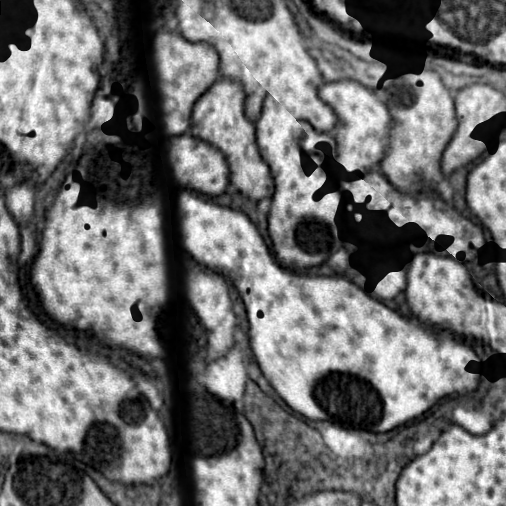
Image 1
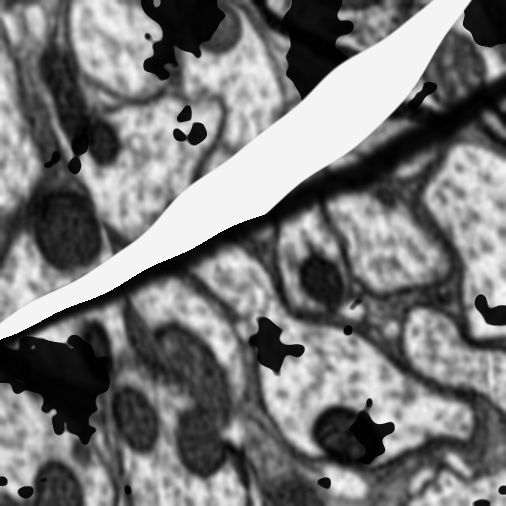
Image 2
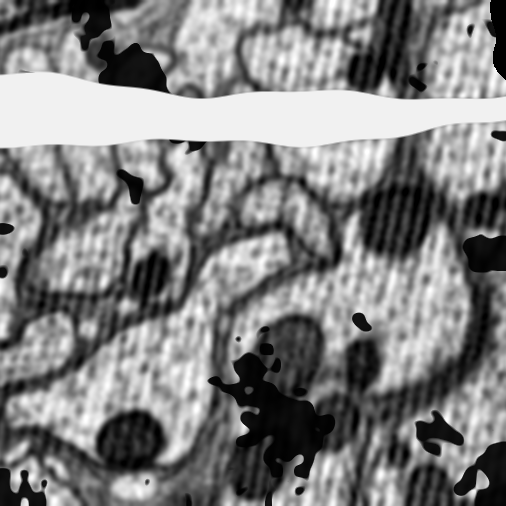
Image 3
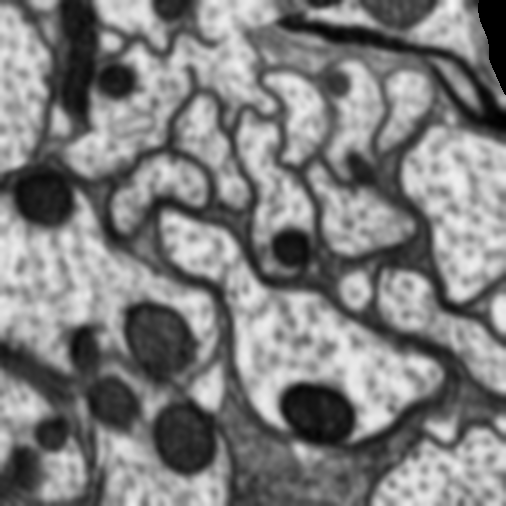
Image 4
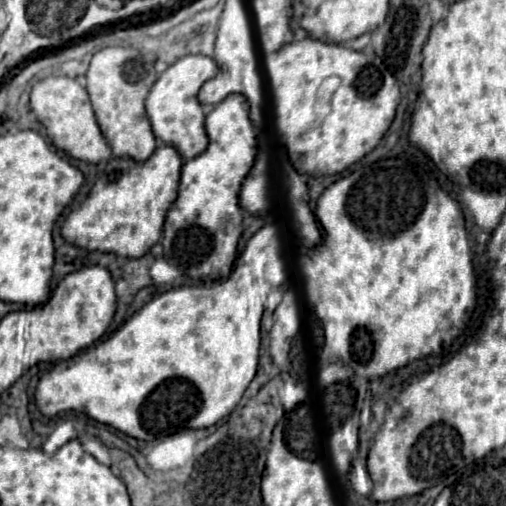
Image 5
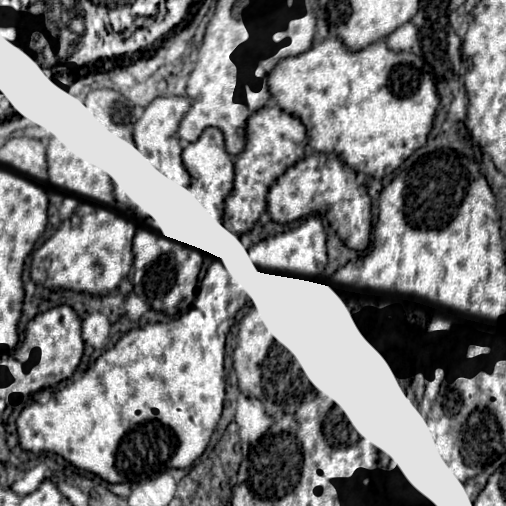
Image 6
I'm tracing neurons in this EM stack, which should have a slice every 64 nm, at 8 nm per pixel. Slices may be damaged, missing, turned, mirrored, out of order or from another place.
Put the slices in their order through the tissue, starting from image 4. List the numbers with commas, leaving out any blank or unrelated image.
4, 1, 6, 3, 2, 5

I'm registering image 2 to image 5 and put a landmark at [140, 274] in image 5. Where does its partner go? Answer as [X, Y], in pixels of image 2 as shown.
[375, 314]

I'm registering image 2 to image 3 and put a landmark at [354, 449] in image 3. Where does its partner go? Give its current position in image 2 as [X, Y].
[120, 448]

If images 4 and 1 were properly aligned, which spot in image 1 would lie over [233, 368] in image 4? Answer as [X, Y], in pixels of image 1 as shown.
[252, 353]

